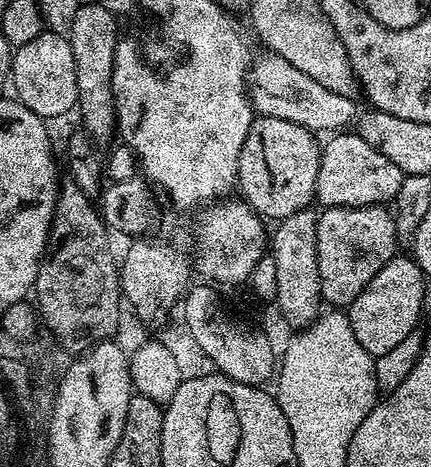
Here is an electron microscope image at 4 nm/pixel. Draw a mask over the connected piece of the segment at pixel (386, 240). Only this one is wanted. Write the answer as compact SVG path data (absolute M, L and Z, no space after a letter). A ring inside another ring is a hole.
M384 205L360 206L359 208L343 208L330 206L322 209L317 216L317 259L319 260L319 280L321 281L321 297L330 307L347 308L375 280L375 272L383 268L398 253L397 220L389 214Z

